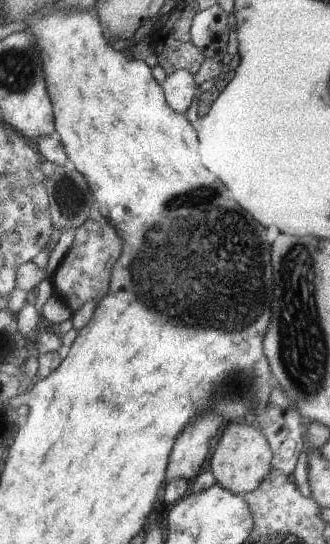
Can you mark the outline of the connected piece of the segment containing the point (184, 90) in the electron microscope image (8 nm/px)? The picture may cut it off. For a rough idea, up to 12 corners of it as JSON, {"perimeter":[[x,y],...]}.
{"perimeter":[[179,69],[160,87],[173,110],[185,113],[197,85],[194,75]]}

